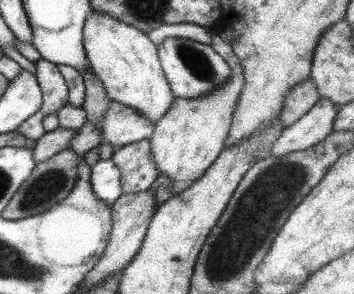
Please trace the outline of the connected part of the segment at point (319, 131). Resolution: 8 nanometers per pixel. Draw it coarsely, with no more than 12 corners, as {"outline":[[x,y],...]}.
{"outline":[[320,98],[267,150],[279,157],[331,134],[338,107]]}

